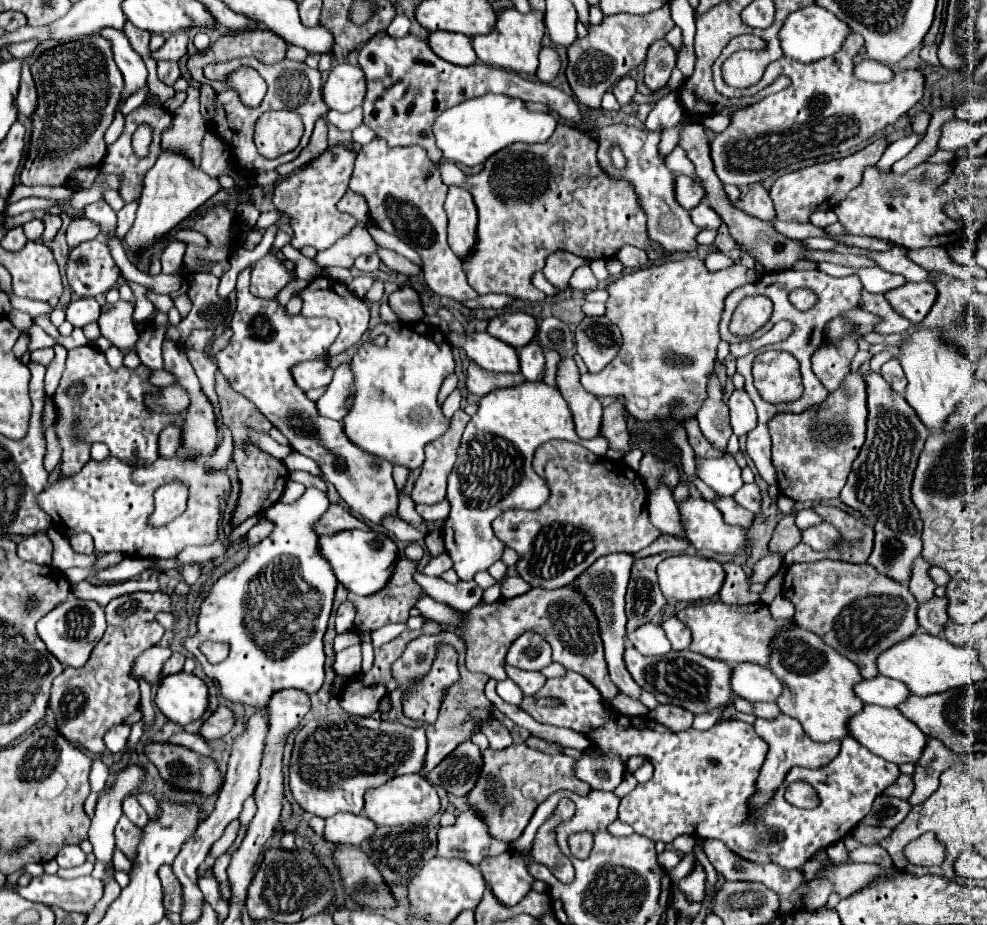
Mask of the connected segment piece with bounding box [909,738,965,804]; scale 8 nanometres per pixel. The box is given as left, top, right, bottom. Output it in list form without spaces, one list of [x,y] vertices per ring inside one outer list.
[[[929,740],[929,748],[925,748],[925,756],[915,764],[915,774],[913,774],[913,782],[915,782],[915,790],[909,798],[911,804],[921,804],[925,802],[937,788],[939,788],[939,776],[951,768],[957,762],[965,762],[965,758],[949,752],[949,748],[945,748],[939,740]]]

